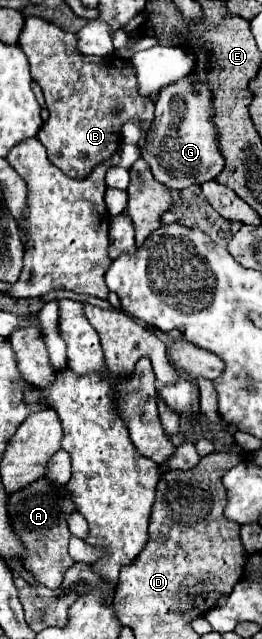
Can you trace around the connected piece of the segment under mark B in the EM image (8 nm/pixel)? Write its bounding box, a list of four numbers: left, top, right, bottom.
[20,17,155,179]

